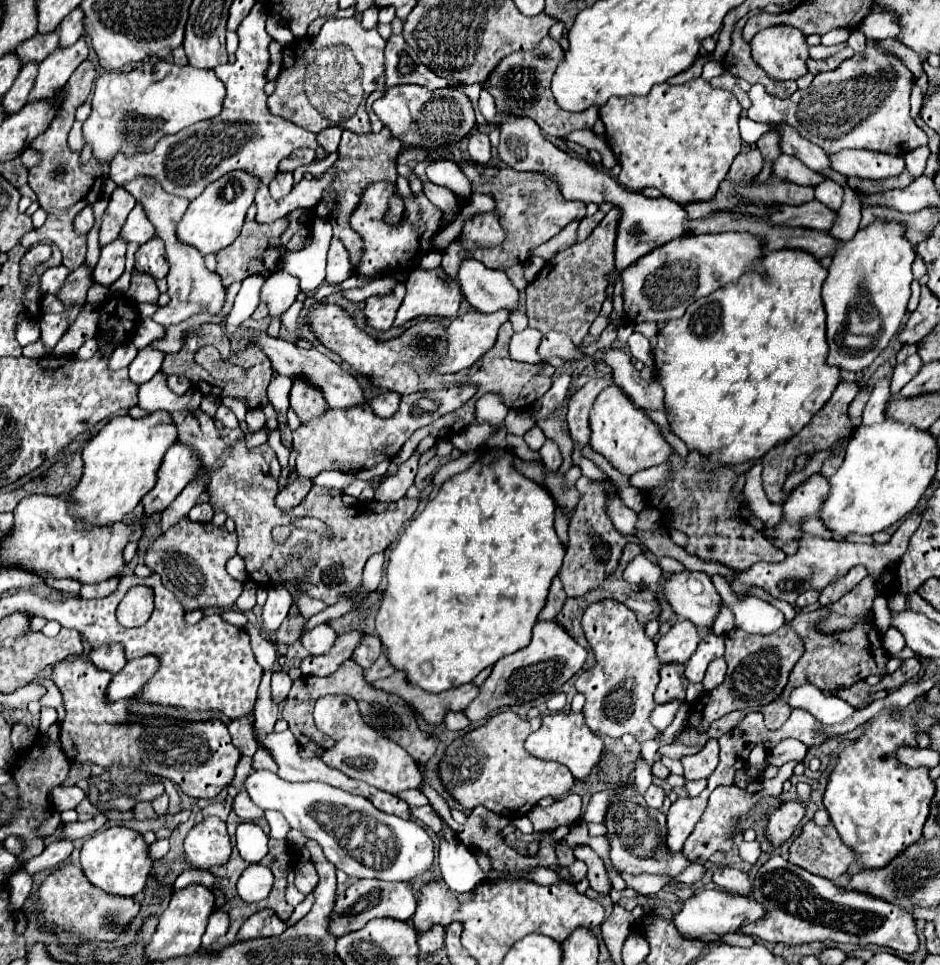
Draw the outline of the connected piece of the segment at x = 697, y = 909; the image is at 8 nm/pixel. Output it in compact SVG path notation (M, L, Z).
M700 891L684 901L684 909L674 915L674 925L682 935L690 937L702 937L702 935L722 935L722 933L734 933L742 921L756 921L764 915L764 907L758 905L750 897L740 897L740 895L730 895L724 891Z

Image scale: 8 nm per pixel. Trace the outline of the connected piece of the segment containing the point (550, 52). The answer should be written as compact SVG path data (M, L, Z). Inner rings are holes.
M546 37L534 51L510 53L508 57L504 57L486 81L486 85L490 87L490 93L496 99L496 109L512 113L512 115L532 117L540 125L542 133L552 135L552 137L566 137L568 133L572 132L568 131L568 125L592 129L594 123L598 121L598 111L600 111L598 105L592 105L590 109L586 109L582 113L566 113L564 109L558 109L558 103L554 101L550 81L552 81L556 67L562 61L564 61L564 49L552 37Z

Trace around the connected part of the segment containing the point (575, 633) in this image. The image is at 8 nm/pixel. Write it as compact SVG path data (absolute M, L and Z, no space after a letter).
M600 587L596 591L590 591L578 599L568 599L562 607L562 611L558 613L556 621L562 623L566 627L566 631L578 641L578 643L584 646L588 650L588 657L583 665L583 670L588 670L595 665L595 655L592 652L589 643L587 642L582 629L582 613L586 611L586 607L590 603L594 603L596 599L606 599L606 597L616 597L616 591L612 589L606 589L606 587Z

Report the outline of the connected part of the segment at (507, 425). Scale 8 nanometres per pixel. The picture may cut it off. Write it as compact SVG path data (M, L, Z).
M510 409L510 413L506 415L506 421L504 421L504 429L514 435L524 435L532 425L534 425L534 419L526 417L518 409Z

